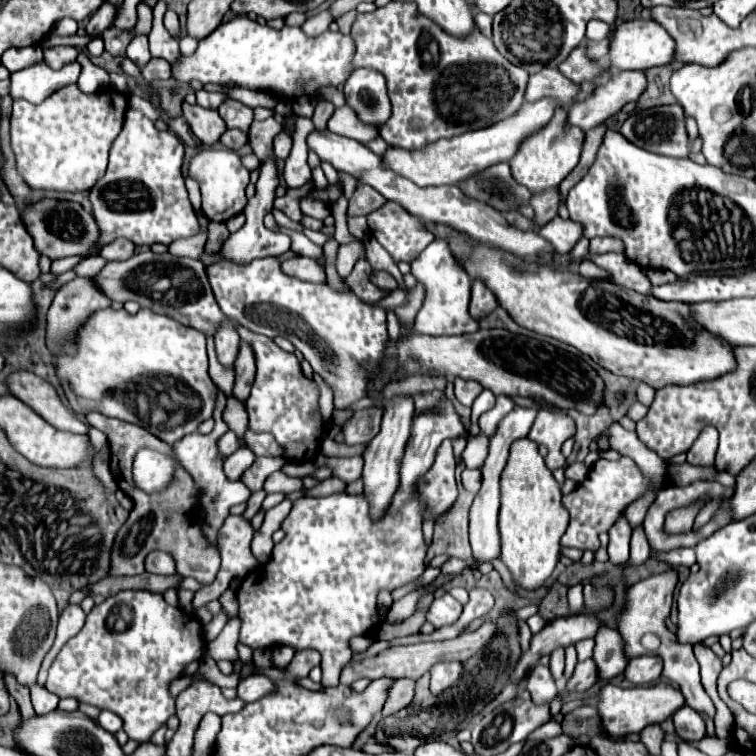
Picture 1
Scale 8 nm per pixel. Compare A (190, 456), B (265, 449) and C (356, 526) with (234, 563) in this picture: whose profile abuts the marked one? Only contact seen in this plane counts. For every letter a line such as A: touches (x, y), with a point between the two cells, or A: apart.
A: touches (221, 527)
B: apart
C: touches (250, 572)

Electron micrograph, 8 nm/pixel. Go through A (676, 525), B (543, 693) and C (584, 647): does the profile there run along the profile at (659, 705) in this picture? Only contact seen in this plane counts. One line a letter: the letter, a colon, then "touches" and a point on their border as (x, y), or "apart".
A: apart
B: apart
C: apart

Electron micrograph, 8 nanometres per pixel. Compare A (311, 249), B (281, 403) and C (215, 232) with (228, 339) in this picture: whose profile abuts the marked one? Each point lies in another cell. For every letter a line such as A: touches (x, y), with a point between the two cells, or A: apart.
A: apart
B: touches (237, 333)
C: apart

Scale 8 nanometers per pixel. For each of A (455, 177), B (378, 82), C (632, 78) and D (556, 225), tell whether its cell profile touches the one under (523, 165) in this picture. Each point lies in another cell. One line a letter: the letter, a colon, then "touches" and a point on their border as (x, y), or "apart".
A: touches (534, 132)
B: apart
C: touches (571, 123)
D: apart

